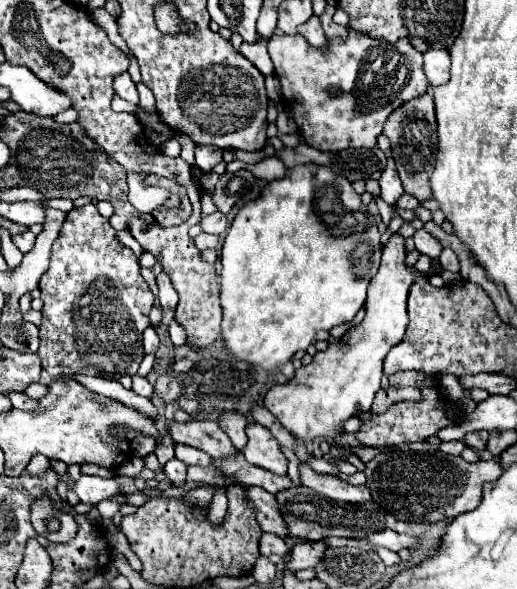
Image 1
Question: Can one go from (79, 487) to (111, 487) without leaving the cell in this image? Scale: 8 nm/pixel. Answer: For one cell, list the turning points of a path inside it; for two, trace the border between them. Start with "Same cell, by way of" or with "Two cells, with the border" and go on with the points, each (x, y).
Same cell, by way of (95, 484)

